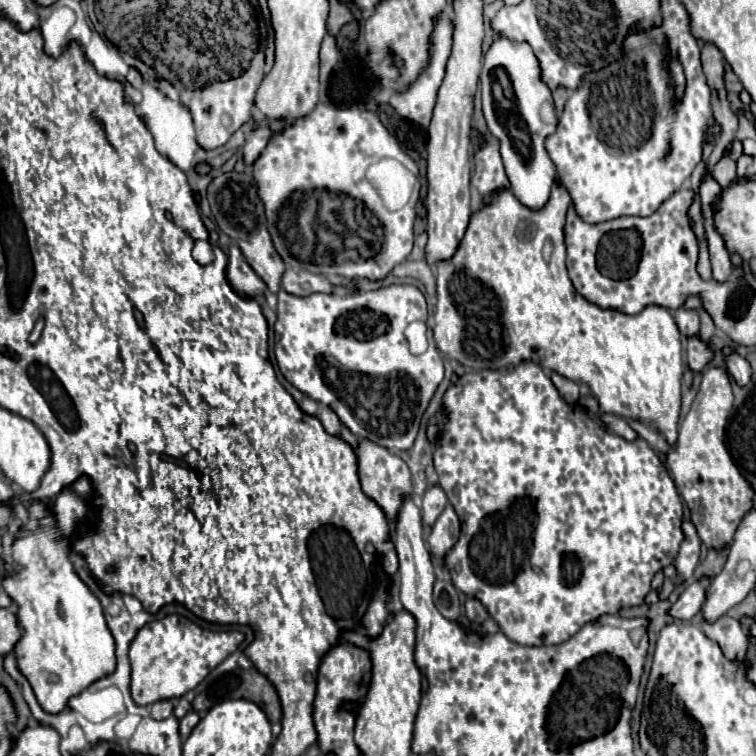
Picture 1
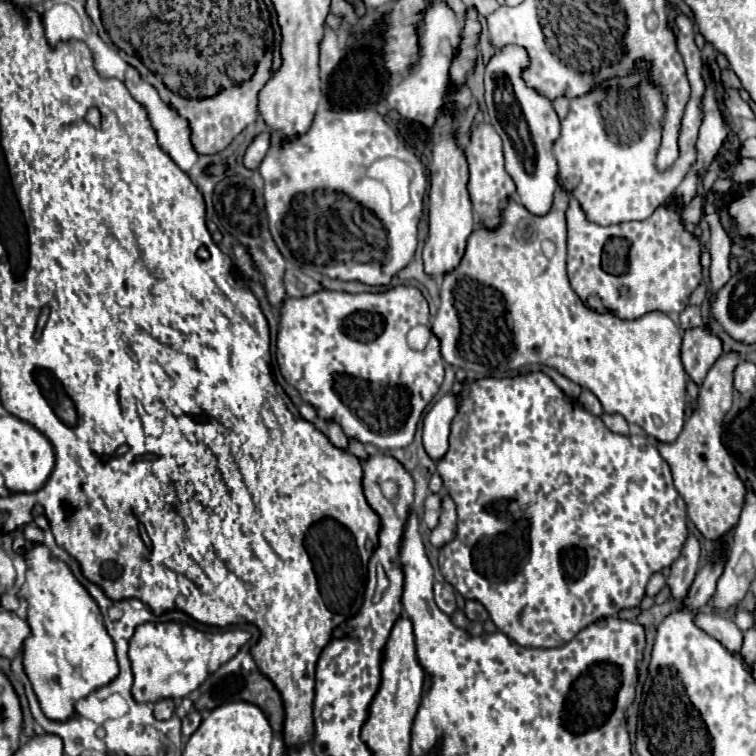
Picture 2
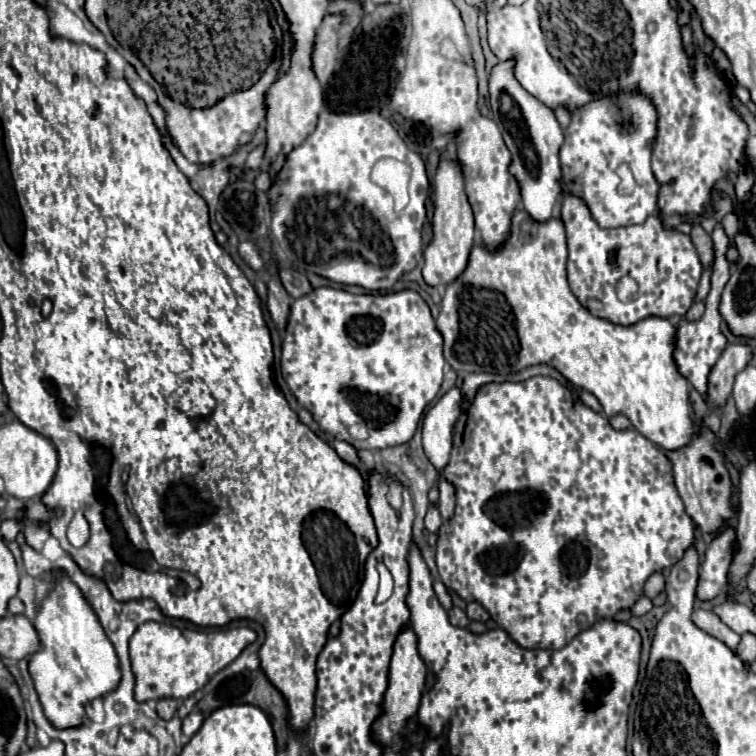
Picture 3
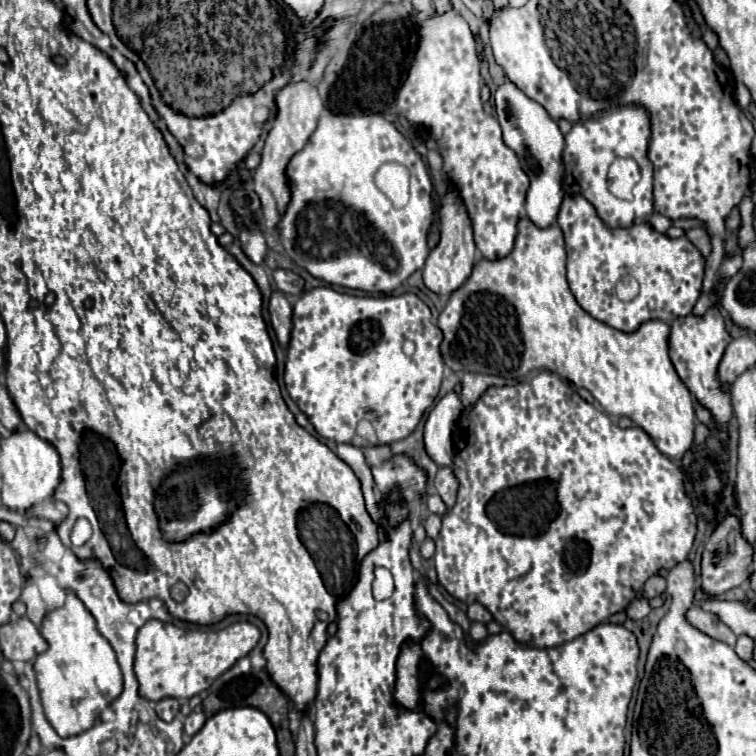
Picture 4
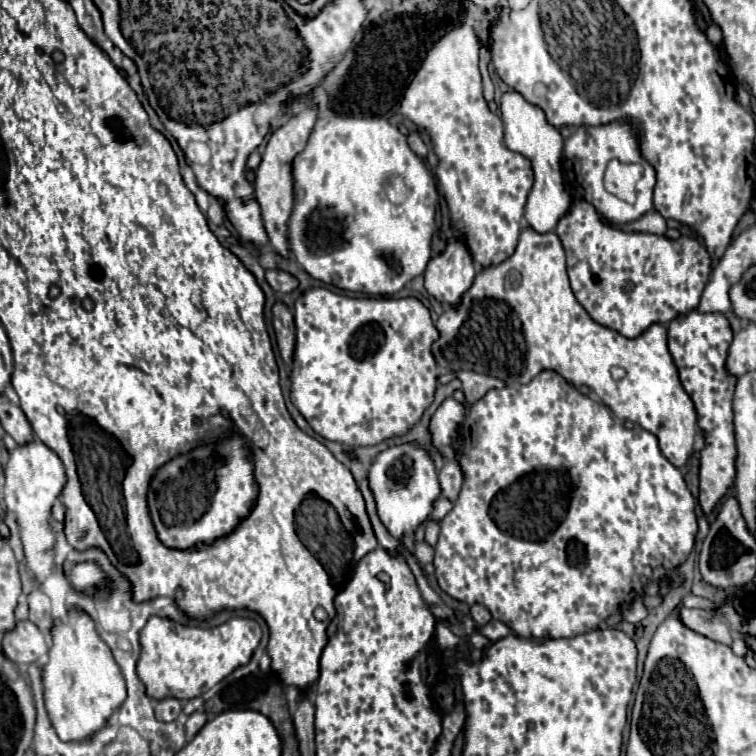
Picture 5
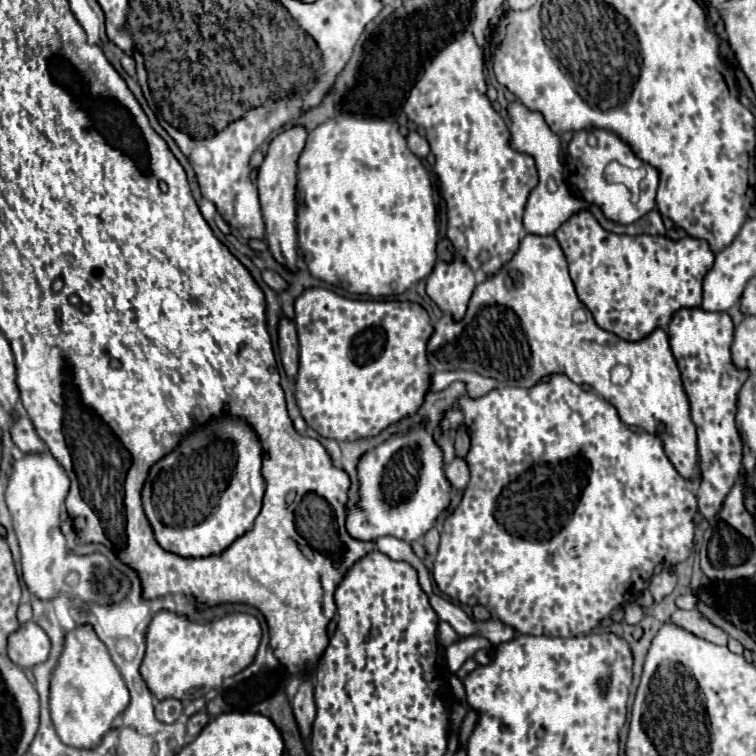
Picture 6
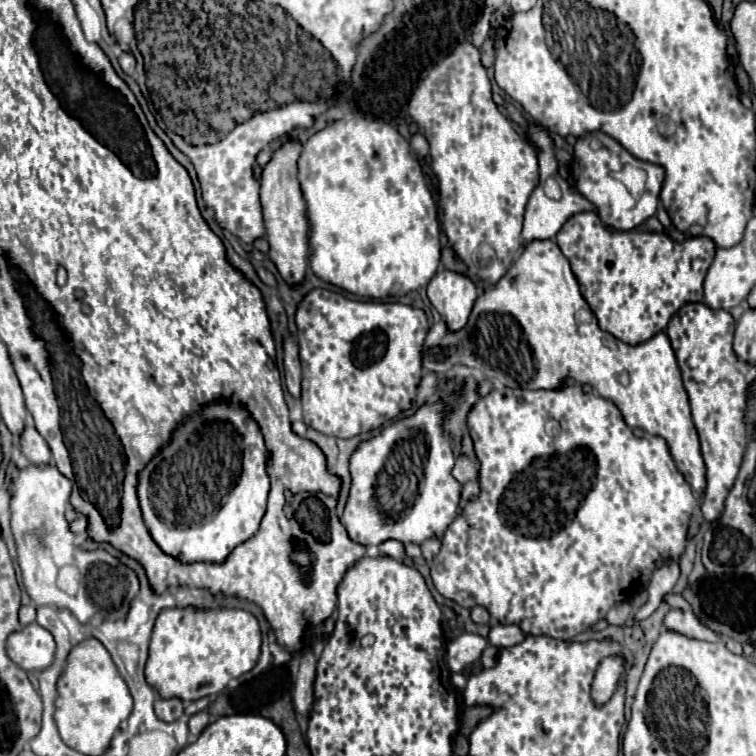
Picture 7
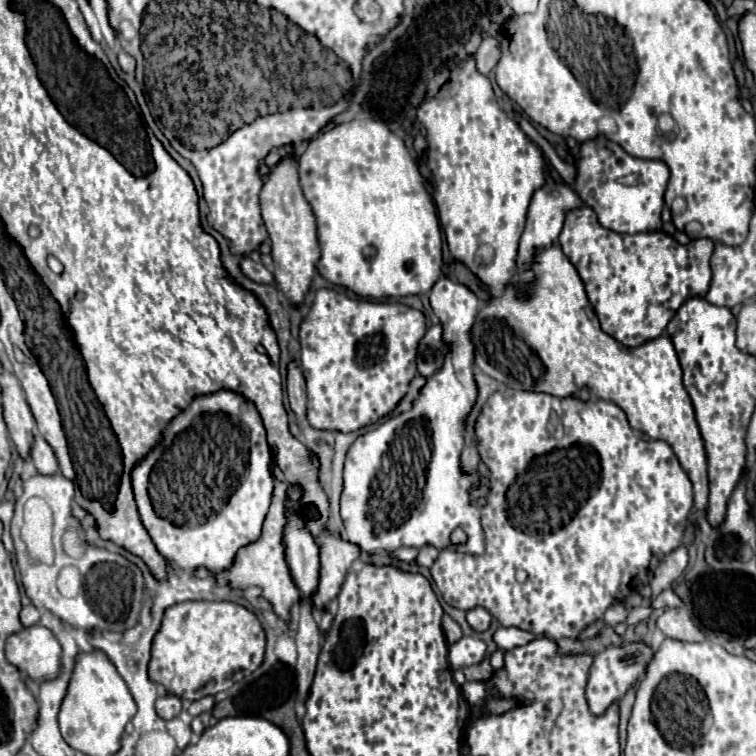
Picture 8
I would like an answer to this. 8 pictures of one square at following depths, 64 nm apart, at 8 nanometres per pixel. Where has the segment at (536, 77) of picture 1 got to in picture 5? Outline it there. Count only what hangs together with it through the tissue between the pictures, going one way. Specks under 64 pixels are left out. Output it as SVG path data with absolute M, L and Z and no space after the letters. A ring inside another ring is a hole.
M518 92L504 94L500 110L502 110L502 120L504 120L504 142L506 142L506 146L510 150L526 156L534 168L534 186L528 194L526 212L524 212L526 224L540 234L552 232L556 228L556 224L560 222L560 218L566 216L570 206L572 206L572 198L566 192L564 178L562 178L564 140L562 140L560 132L546 122L544 112L540 108L528 104Z

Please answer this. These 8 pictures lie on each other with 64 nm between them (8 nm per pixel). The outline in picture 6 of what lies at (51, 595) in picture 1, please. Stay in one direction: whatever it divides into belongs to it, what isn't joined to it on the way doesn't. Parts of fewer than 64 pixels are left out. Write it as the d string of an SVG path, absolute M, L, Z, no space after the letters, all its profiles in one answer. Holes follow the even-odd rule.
M88 626L66 634L64 652L52 674L50 684L50 714L60 740L68 746L92 750L114 728L114 720L124 714L130 704L130 694L112 662L106 646Z

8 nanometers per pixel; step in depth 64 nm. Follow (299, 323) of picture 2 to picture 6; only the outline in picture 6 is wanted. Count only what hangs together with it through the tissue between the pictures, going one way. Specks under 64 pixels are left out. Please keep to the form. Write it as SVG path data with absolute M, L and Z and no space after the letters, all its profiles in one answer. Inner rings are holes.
M310 288L296 300L294 318L300 340L300 368L296 380L296 400L302 418L320 436L332 440L356 440L376 436L400 418L412 416L428 392L426 342L432 334L428 312L414 302L350 300L326 288Z

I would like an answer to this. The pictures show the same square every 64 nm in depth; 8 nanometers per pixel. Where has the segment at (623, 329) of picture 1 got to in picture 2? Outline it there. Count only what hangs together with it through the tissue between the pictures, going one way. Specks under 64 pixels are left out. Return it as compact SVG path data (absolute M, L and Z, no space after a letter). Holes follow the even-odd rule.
M556 190L554 206L548 216L532 216L512 198L504 208L504 224L496 232L480 228L468 238L468 248L460 268L442 280L440 308L432 324L432 332L440 338L442 358L454 368L476 374L502 374L522 366L544 364L556 368L568 380L588 388L608 414L622 414L630 424L644 430L646 436L672 444L680 436L686 422L686 384L688 376L680 362L680 330L662 312L648 312L636 322L620 320L612 314L590 310L570 288L566 276L566 220L564 212L570 194ZM474 334L476 334L476 366L474 366Z

